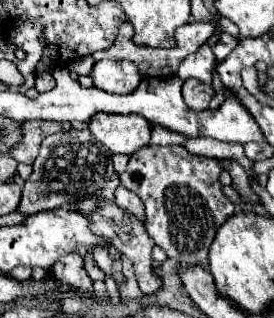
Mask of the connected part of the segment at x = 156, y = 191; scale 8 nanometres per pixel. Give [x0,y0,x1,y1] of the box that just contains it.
[120,145,234,269]

